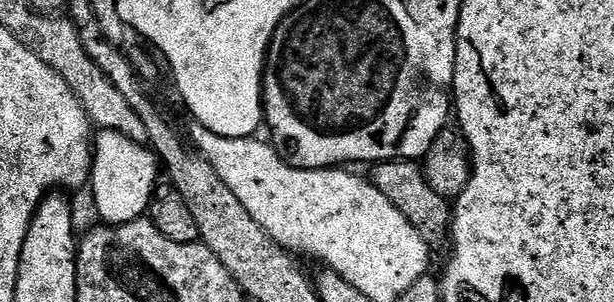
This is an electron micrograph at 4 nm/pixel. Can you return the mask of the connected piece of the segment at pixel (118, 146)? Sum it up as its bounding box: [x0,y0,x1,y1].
[92,130,154,226]

